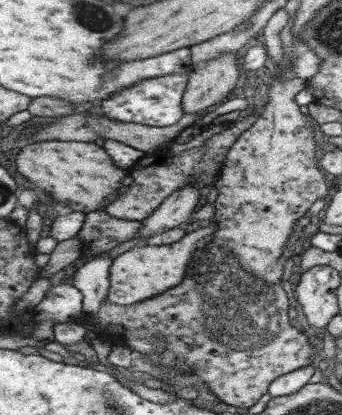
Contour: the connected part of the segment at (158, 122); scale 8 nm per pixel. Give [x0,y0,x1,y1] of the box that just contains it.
[100,71,190,127]

